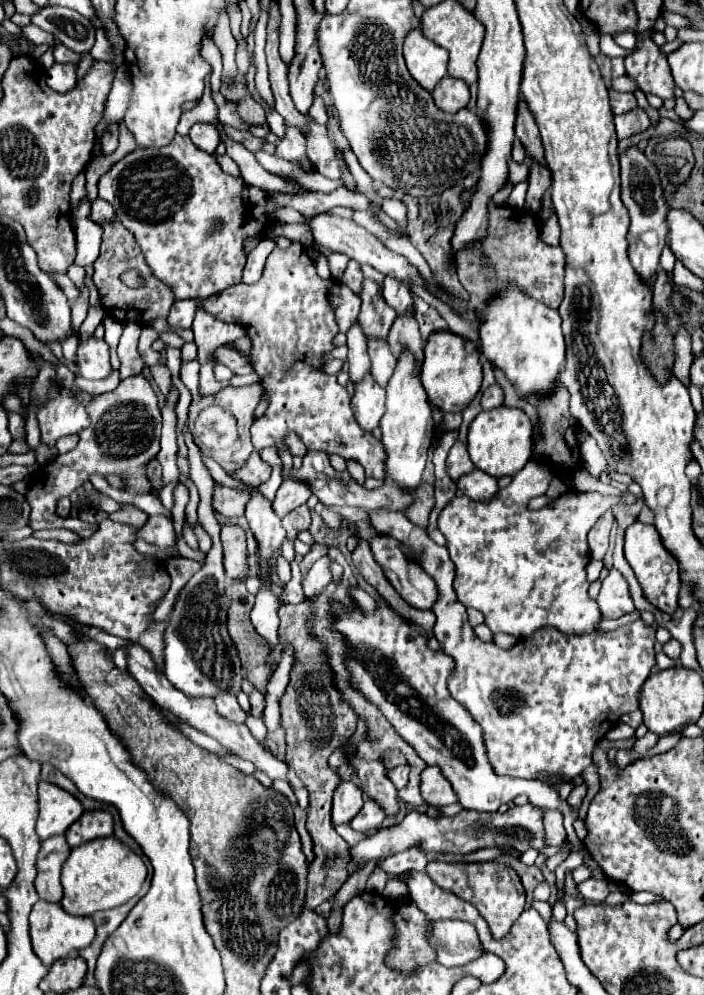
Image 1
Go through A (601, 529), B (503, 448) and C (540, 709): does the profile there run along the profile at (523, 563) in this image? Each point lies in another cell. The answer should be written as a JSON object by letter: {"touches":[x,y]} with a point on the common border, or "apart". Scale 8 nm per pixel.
{"A":{"touches":[590,529]},"B":{"touches":[521,468]},"C":{"touches":[561,632]}}

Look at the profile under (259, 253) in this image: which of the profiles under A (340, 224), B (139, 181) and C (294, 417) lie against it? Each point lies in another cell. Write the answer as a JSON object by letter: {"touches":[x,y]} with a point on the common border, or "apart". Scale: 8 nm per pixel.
{"A":"apart","B":{"touches":[242,270]},"C":{"touches":[262,270]}}

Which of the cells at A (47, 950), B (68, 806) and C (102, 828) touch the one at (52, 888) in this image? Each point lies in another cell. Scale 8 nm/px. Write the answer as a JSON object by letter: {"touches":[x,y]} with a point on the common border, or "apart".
{"A":{"touches":[49,900]},"B":{"touches":[52,836]},"C":{"touches":[67,841]}}

